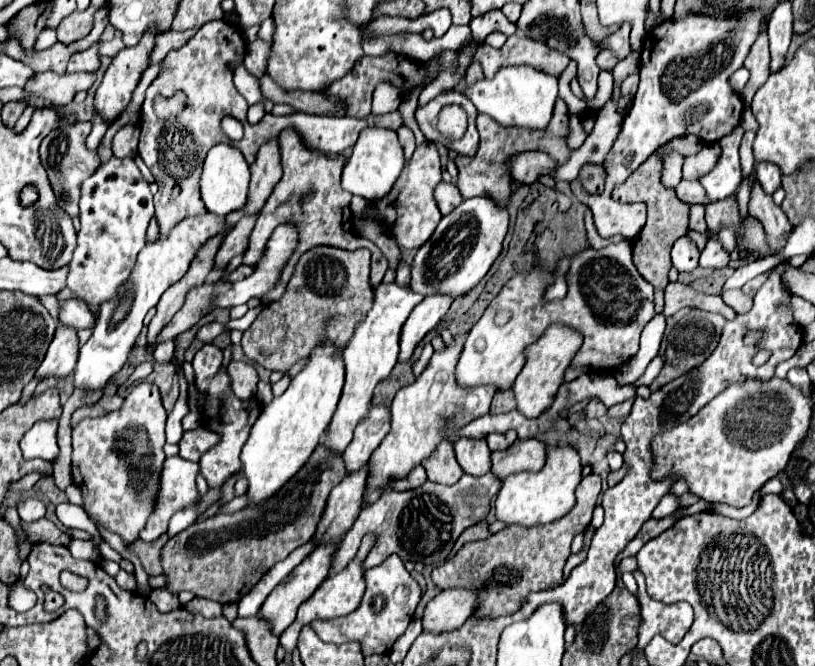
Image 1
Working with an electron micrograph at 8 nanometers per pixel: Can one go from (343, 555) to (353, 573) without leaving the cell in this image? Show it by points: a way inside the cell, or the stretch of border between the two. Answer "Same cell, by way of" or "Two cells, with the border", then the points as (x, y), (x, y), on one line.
Two cells, with the border (329, 575), (337, 574), (344, 570), (358, 553), (364, 536), (375, 534), (377, 536), (377, 544), (370, 550), (369, 556), (363, 563), (365, 570)

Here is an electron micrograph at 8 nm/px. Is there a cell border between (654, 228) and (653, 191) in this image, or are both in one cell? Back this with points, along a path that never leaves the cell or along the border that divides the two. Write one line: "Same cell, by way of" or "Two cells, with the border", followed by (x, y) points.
Same cell, by way of (652, 210)

